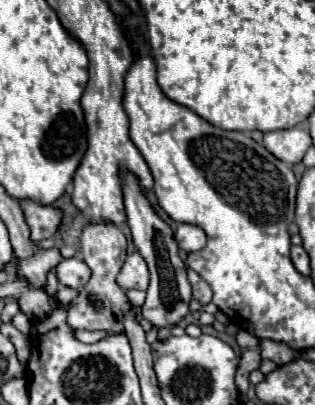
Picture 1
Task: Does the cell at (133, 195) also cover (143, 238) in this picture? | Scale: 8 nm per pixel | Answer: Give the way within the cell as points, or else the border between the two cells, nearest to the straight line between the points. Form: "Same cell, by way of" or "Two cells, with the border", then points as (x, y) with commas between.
Same cell, by way of (131, 204)

